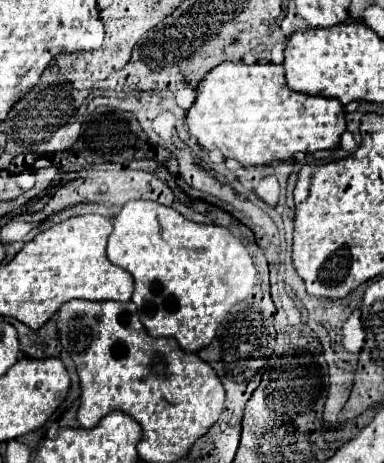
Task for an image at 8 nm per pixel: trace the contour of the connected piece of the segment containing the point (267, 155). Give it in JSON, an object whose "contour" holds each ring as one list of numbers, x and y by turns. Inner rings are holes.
{"contour":[[225,61,213,67,197,87,197,99,187,111,189,133,197,143,209,151,219,149,225,159,237,159,241,165,269,165,271,161,287,161,297,151,313,153,321,149,333,149,341,133,345,131,345,111,343,105,333,97,323,95,305,95,295,93,287,87,283,65,275,63,253,63,245,65,243,61,231,63]]}

